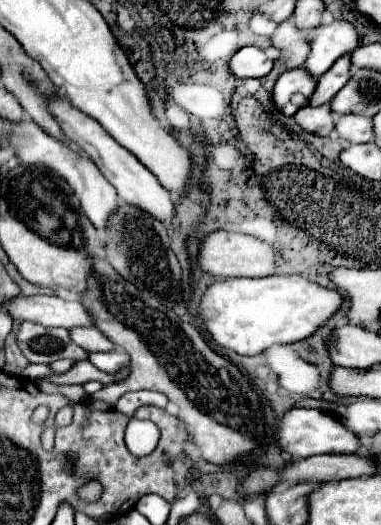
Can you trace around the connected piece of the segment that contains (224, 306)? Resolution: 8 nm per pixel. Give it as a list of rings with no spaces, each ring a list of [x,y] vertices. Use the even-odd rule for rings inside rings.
[[[267,276],[267,278],[225,278],[213,282],[201,300],[199,314],[211,332],[213,340],[229,350],[235,350],[243,356],[255,356],[271,348],[273,344],[291,344],[299,342],[303,338],[309,338],[313,332],[317,332],[333,314],[341,308],[343,298],[337,290],[329,290],[325,286],[319,286],[303,276]]]

